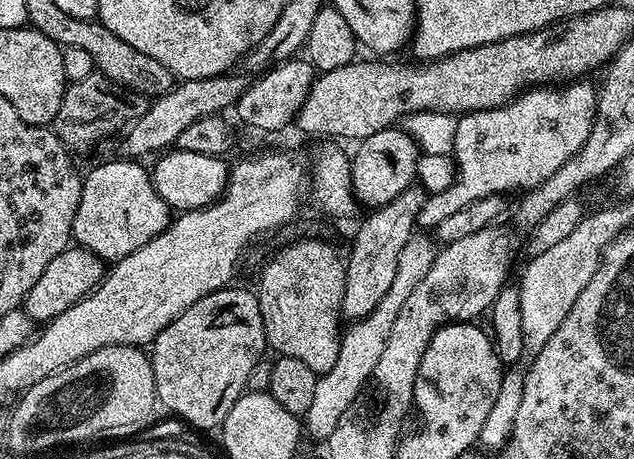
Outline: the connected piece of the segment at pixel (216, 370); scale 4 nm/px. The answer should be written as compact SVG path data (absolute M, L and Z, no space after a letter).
M232 284L197 300L197 304L185 308L177 320L170 322L149 347L158 405L172 410L177 417L184 418L199 430L222 427L225 416L229 416L229 408L233 408L247 390L249 372L264 361L263 350L267 349L265 324L262 323L258 295L254 289L242 290L239 284Z

